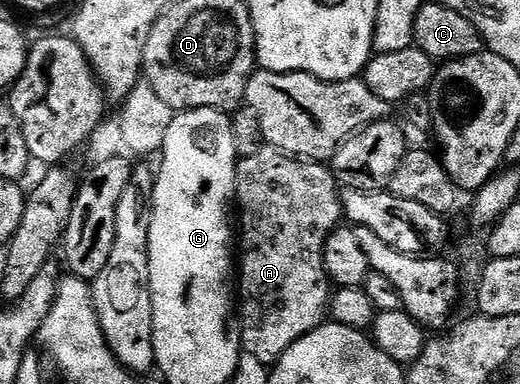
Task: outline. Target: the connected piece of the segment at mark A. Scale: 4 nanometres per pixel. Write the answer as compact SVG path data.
M252 72L245 104L257 114L267 144L257 154L242 157L236 163L235 200L238 211L241 210L241 242L237 244L237 328L241 333L242 351L257 358L257 362L274 366L293 342L328 319L333 285L327 278L323 251L329 234L343 218L341 190L330 167L324 163L303 162L289 155L300 156L303 160L330 161L354 132L378 120L386 120L388 115L383 113L385 98L377 98L362 78L318 80L304 72Z

